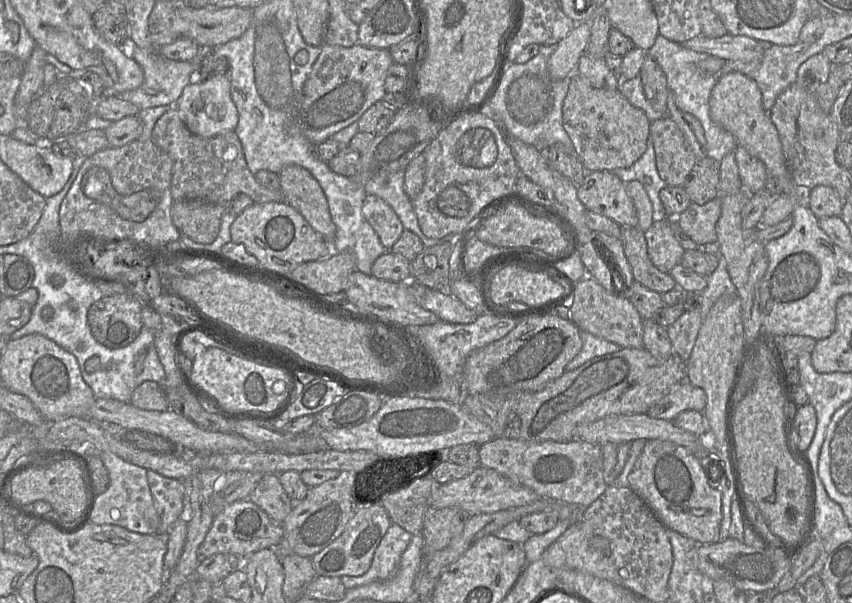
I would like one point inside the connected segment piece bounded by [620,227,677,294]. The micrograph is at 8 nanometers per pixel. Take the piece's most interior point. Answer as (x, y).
(634, 243)

